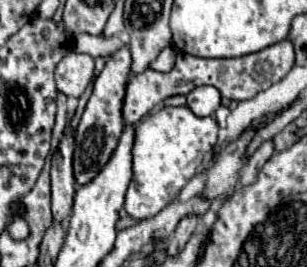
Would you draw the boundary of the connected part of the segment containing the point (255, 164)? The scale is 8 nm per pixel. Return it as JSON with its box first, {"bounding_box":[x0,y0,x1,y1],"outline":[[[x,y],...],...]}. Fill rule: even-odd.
{"bounding_box":[240,141,274,187],"outline":[[[272,141],[262,143],[262,147],[250,157],[250,161],[248,161],[248,165],[246,165],[244,173],[242,173],[242,181],[240,181],[242,187],[248,187],[248,185],[252,185],[252,183],[258,179],[258,173],[260,173],[260,169],[262,169],[262,165],[264,165],[272,155],[274,155]]]}

